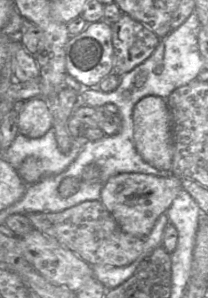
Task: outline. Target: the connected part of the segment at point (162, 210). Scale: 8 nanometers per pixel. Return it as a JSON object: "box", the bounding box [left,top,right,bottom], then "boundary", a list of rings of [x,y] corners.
{"box":[100,173,182,240],"boundary":[[[122,173],[108,179],[101,189],[100,202],[125,233],[145,240],[157,219],[166,214],[182,190],[181,179],[173,174],[151,176],[141,173]]]}

